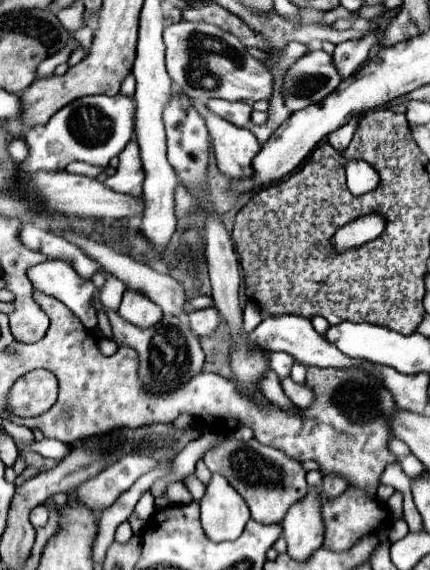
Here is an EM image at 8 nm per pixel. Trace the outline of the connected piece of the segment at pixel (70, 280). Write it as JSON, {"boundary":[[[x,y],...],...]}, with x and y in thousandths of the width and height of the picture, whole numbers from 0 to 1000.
{"boundary":[[[102,458],[70,468],[60,482],[84,511],[144,528],[205,581],[223,577],[228,556],[223,542],[209,535],[219,500],[214,493],[191,493],[167,465],[153,465],[149,458]]]}

